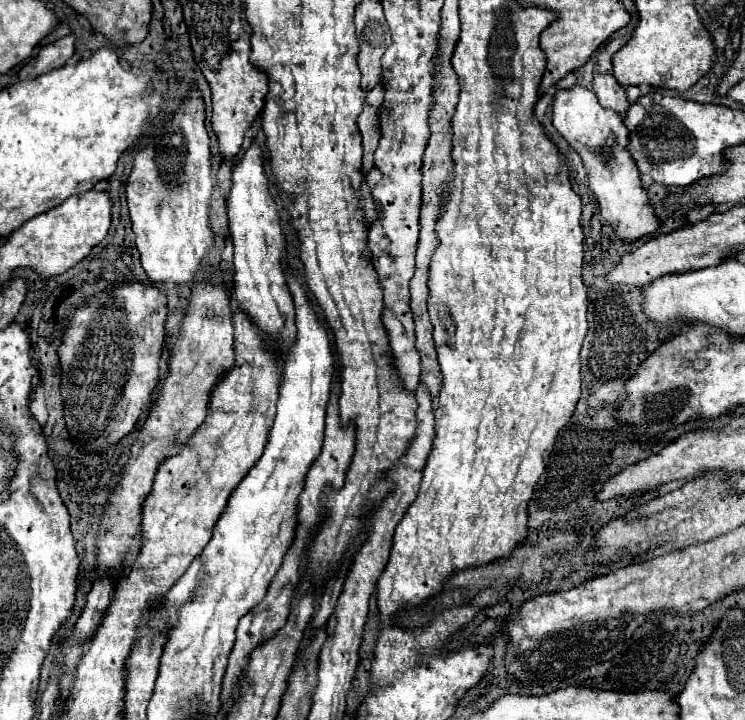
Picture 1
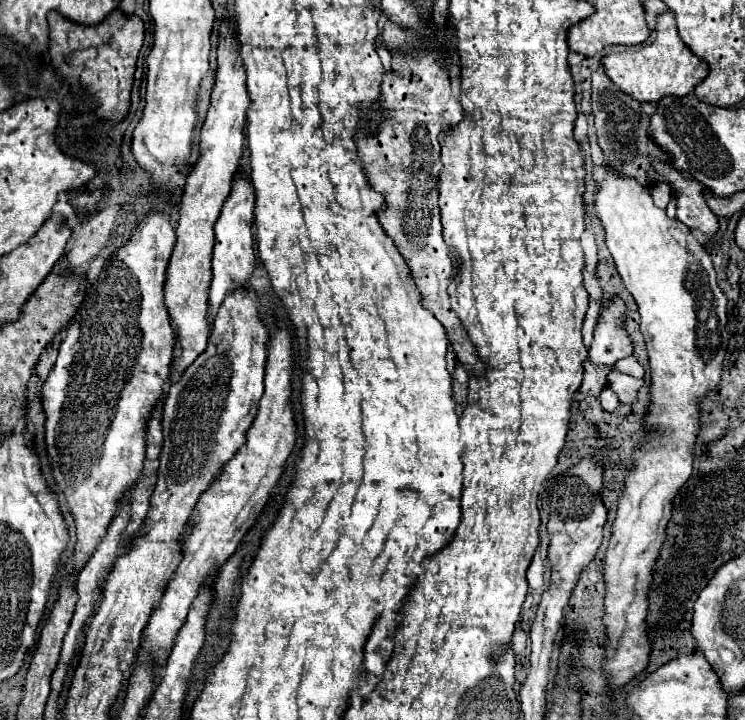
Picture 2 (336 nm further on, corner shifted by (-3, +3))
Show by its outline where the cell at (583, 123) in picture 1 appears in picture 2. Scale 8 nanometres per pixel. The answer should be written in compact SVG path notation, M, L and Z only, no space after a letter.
M603 166L605 168L605 178L601 184L595 186L595 192L593 192L593 208L597 212L597 218L601 220L603 228L605 228L605 242L607 242L607 248L615 260L615 266L617 266L617 272L619 276L623 278L623 284L625 288L633 294L635 302L637 302L637 308L639 308L639 314L641 314L641 332L645 336L645 342L647 342L647 352L649 352L649 366L651 366L651 380L653 380L653 386L651 386L651 400L653 404L649 406L649 416L647 416L647 424L651 424L655 428L655 432L651 432L651 436L647 438L647 444L641 444L635 452L635 466L633 470L627 474L625 478L625 488L619 496L619 506L617 506L617 518L615 518L615 524L611 528L611 542L609 542L609 548L607 548L607 558L605 558L605 584L607 584L607 596L605 596L605 626L607 626L607 658L605 658L605 672L609 674L609 682L611 686L615 688L621 688L625 686L633 676L637 676L641 670L645 670L647 666L647 644L643 644L643 632L647 632L647 624L645 624L645 618L647 618L647 584L651 584L651 568L655 566L655 560L659 556L659 544L663 544L663 528L667 526L667 520L671 518L671 500L675 498L675 492L679 492L679 488L689 480L691 472L693 472L693 444L695 444L695 436L697 436L697 428L699 428L699 398L703 398L711 388L715 388L719 384L719 378L721 378L721 364L723 364L723 358L725 358L725 350L727 350L727 340L729 340L729 332L725 330L725 324L727 324L727 298L725 294L719 290L717 286L717 280L715 280L715 268L713 268L713 260L711 260L711 254L703 248L703 244L693 236L693 232L681 224L679 220L671 220L667 218L665 210L657 208L653 204L653 198L651 198L651 190L643 184L639 184L635 178L629 178L629 176L621 176L615 168L611 166Z

